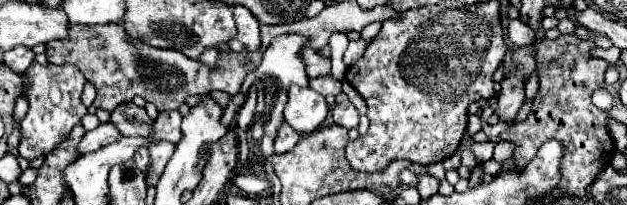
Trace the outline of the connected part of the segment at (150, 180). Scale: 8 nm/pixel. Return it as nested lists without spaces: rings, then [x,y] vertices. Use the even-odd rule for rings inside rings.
[[[159,140],[159,142],[153,142],[149,144],[149,166],[147,166],[147,186],[155,186],[161,178],[161,172],[165,168],[165,164],[169,162],[171,154],[173,154],[175,146],[171,142],[165,142],[165,140]]]

